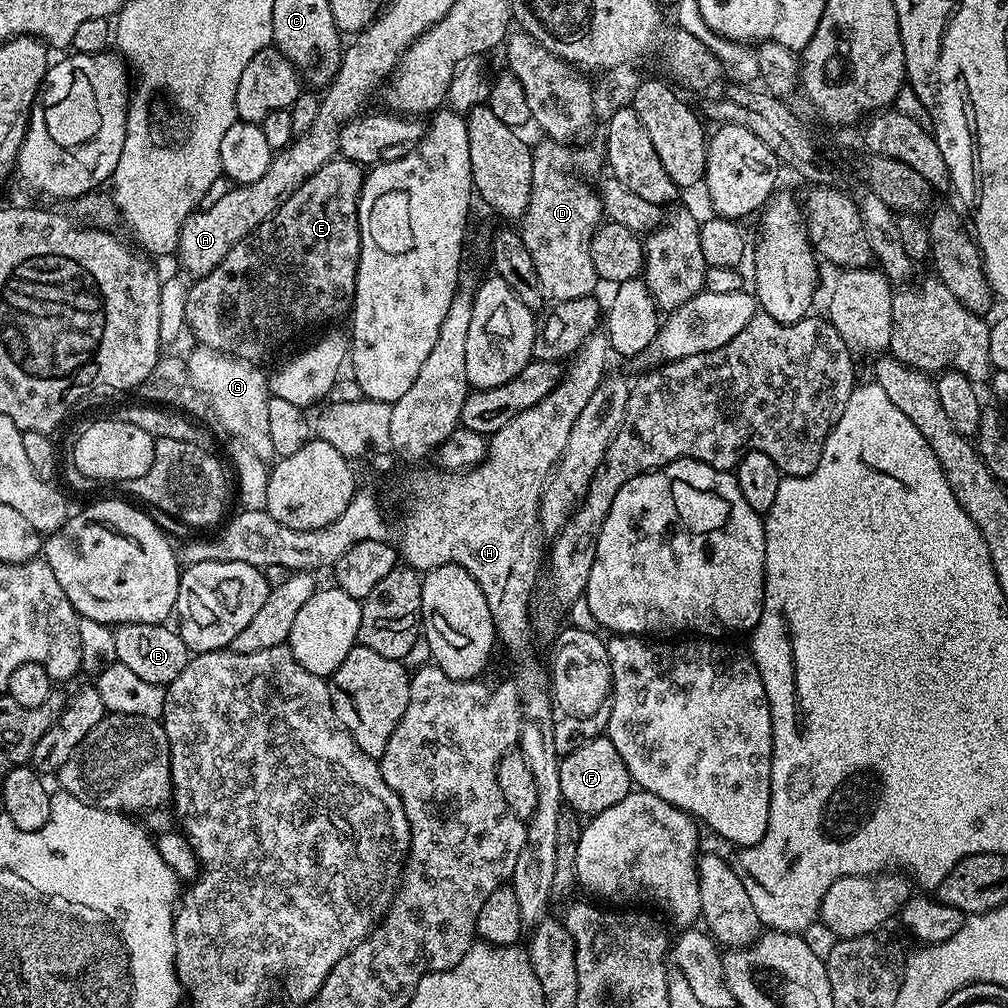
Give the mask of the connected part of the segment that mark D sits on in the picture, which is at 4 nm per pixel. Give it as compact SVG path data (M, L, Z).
M551 138L541 141L532 148L530 202L518 231L522 242L526 242L526 250L530 250L538 286L542 286L549 301L590 296L598 285L594 262L590 262L590 242L602 220L600 197L572 177L580 160L567 143Z

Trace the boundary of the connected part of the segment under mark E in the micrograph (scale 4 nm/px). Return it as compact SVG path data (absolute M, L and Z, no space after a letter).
M334 158L330 162L326 162L320 169L310 178L306 178L287 198L280 204L280 209L274 214L270 214L270 218L266 218L266 222L262 222L248 235L242 238L242 242L238 242L230 250L230 254L226 254L226 258L222 258L222 262L218 262L218 266L214 266L214 270L210 270L207 276L199 277L189 287L186 296L186 328L196 339L197 345L213 348L219 352L225 352L228 356L237 356L239 360L251 360L253 362L264 362L264 359L272 352L272 347L280 340L283 332L288 332L292 328L292 324L324 324L327 320L336 320L339 316L347 317L352 307L352 299L356 293L356 275L358 274L358 258L360 257L360 227L358 226L358 202L360 201L360 191L364 185L366 172L361 165L354 163L352 160L343 158Z

